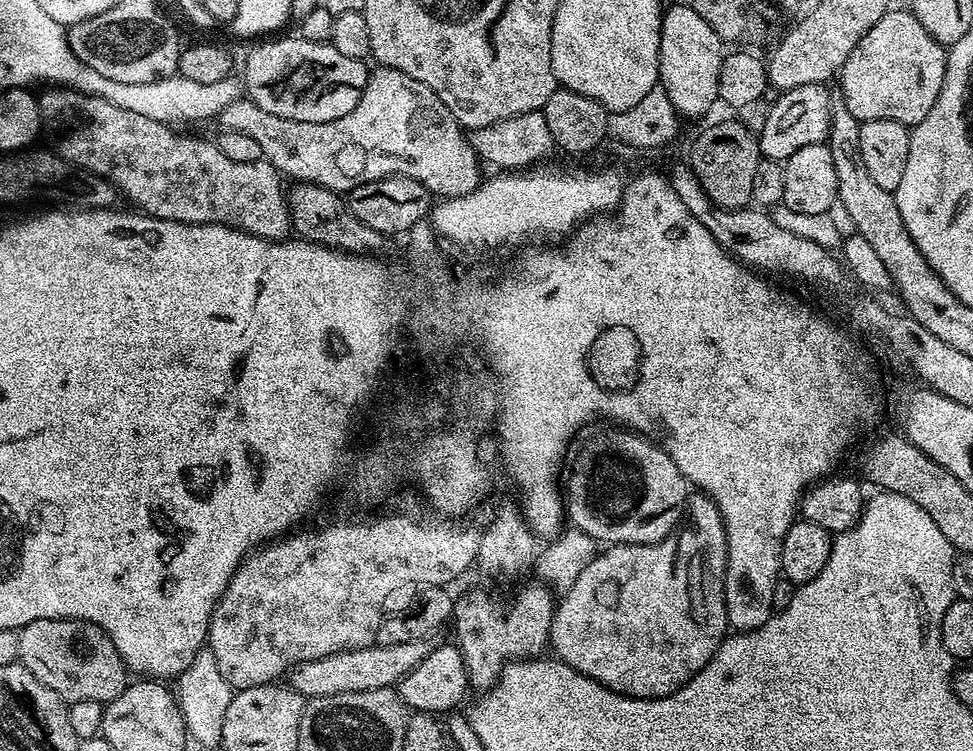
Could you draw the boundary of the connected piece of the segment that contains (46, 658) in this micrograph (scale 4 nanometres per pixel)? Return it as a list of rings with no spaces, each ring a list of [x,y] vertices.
[[[42,618],[19,629],[19,634],[19,663],[66,702],[93,700],[107,706],[130,683],[130,670],[124,665],[110,634],[94,622]]]

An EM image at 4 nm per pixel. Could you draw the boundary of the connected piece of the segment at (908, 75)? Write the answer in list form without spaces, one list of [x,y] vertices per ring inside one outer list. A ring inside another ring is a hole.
[[[890,10],[866,30],[862,42],[846,58],[838,73],[838,92],[850,114],[861,122],[889,120],[911,126],[930,114],[942,88],[947,61],[945,45],[938,43],[910,10]]]

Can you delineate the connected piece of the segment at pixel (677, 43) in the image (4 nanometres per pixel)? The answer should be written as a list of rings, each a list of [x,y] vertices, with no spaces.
[[[682,2],[668,4],[664,9],[662,30],[660,31],[660,49],[658,66],[660,79],[658,84],[664,88],[666,98],[673,104],[673,110],[681,117],[704,116],[712,107],[717,107],[718,73],[726,55],[726,45],[714,34],[710,22],[702,18],[690,6]]]

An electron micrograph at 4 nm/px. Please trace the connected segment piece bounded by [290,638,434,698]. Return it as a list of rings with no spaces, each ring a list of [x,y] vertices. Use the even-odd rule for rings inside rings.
[[[421,638],[410,642],[398,642],[397,644],[374,643],[365,648],[347,648],[338,654],[330,654],[326,658],[311,660],[305,664],[291,669],[291,688],[305,698],[313,696],[325,696],[326,694],[338,694],[339,692],[361,692],[362,690],[378,690],[399,685],[400,680],[426,654],[430,654],[434,647],[431,639]]]

